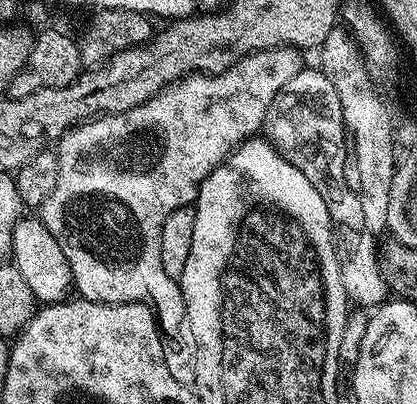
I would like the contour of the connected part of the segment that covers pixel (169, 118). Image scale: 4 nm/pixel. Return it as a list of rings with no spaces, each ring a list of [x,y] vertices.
[[[279,44],[274,49],[261,49],[258,53],[250,53],[248,57],[239,59],[232,67],[221,73],[210,75],[197,72],[180,77],[177,81],[165,84],[158,90],[156,96],[150,98],[149,101],[142,102],[141,105],[131,107],[122,113],[103,113],[73,125],[72,128],[66,129],[56,142],[57,178],[55,179],[55,189],[39,206],[39,216],[47,227],[47,231],[51,231],[51,235],[55,235],[55,243],[59,243],[59,247],[63,247],[63,255],[67,255],[67,263],[71,267],[76,292],[84,300],[99,301],[102,305],[139,303],[149,306],[157,314],[157,324],[165,336],[167,371],[171,371],[171,375],[175,375],[175,379],[179,379],[179,383],[184,385],[195,386],[195,367],[191,360],[190,350],[188,348],[185,350],[173,338],[183,333],[183,326],[186,324],[185,297],[181,293],[178,278],[167,275],[167,271],[163,271],[163,259],[159,259],[159,239],[163,235],[163,223],[167,223],[167,217],[171,215],[171,211],[179,211],[179,207],[184,205],[193,205],[197,200],[197,193],[200,191],[201,185],[209,178],[211,171],[219,168],[237,146],[262,132],[265,116],[271,107],[271,99],[275,99],[275,95],[279,95],[279,91],[283,87],[283,83],[287,83],[287,79],[299,75],[299,71],[303,67],[301,57],[303,57],[302,50],[294,49],[292,45]]]

